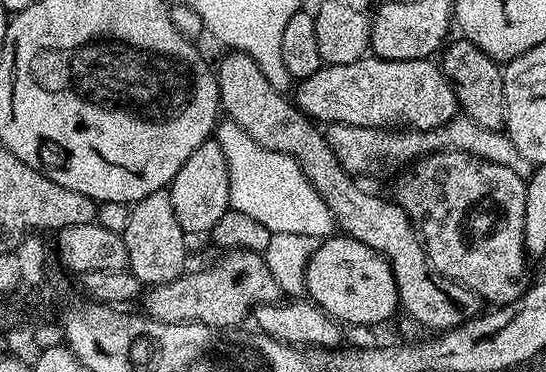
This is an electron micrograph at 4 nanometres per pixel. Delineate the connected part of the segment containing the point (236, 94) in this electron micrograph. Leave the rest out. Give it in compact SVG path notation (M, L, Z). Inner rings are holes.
M229 51L224 55L228 56L222 57L220 68L218 64L215 69L223 115L228 115L240 127L237 129L243 135L254 138L254 142L266 146L266 150L293 156L302 174L306 174L326 206L330 206L330 214L336 220L337 229L388 259L402 312L410 319L417 320L422 327L435 330L447 330L465 324L477 315L482 308L480 297L463 284L457 284L455 280L437 272L429 264L420 233L407 212L391 199L383 200L372 192L363 192L355 184L357 181L344 172L334 150L328 145L327 135L323 131L320 133L316 129L319 127L285 93L270 86L270 80L262 74L254 58L244 52Z

